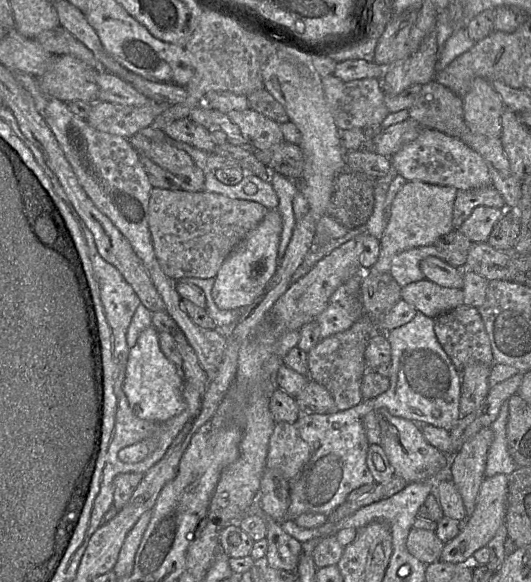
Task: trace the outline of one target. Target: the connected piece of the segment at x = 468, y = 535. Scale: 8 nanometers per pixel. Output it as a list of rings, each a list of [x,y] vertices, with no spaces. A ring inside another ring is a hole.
[[[496,474],[491,477],[485,477],[482,481],[479,493],[476,499],[476,506],[471,515],[461,523],[461,529],[458,535],[444,545],[440,560],[448,563],[468,563],[471,564],[473,554],[482,547],[487,546],[494,537],[498,528],[505,524],[505,515],[508,496],[508,476],[505,474]]]

